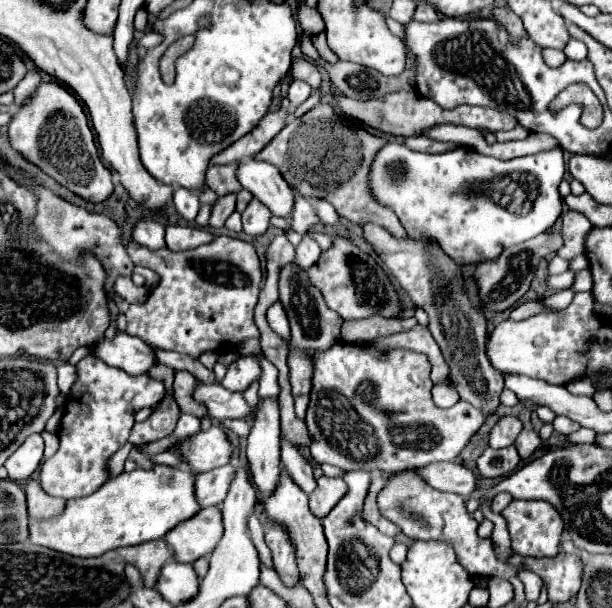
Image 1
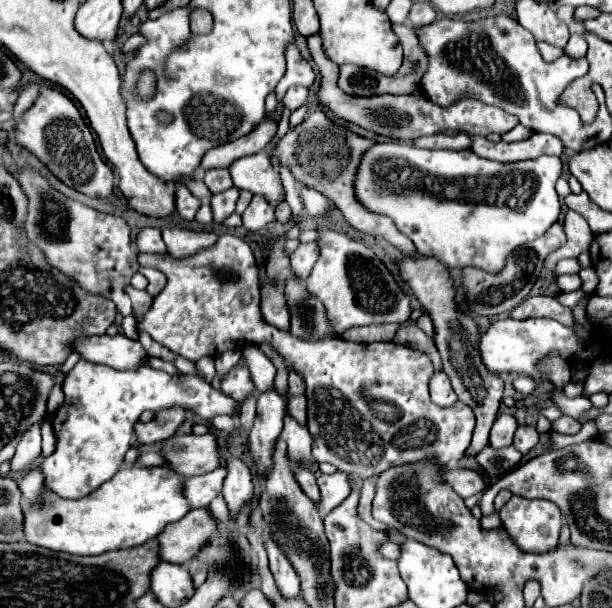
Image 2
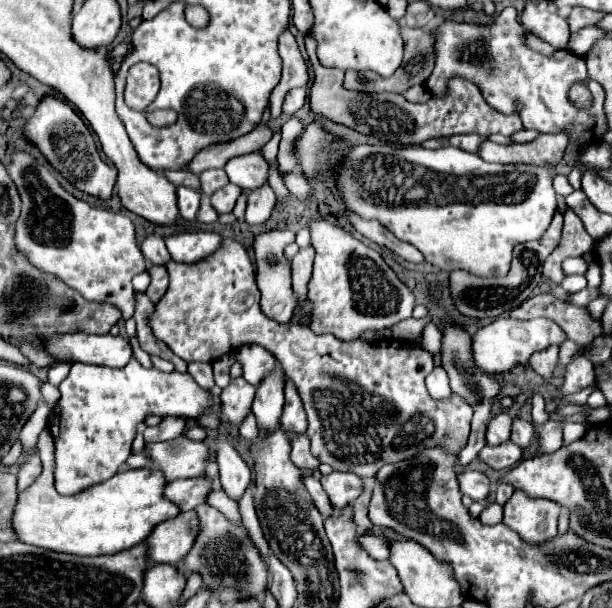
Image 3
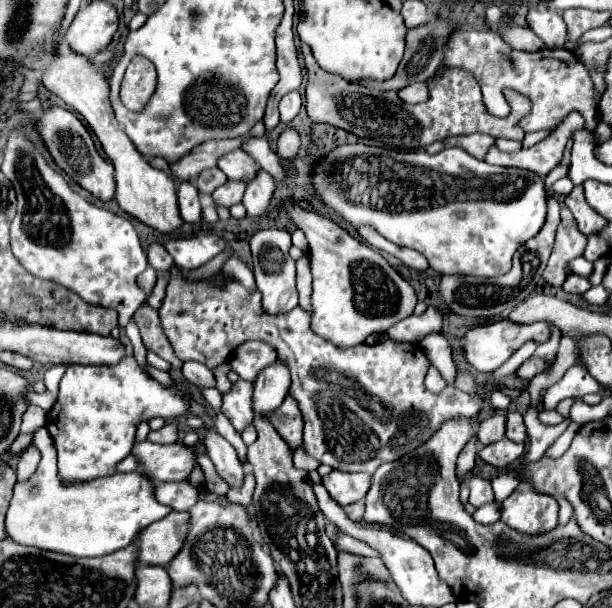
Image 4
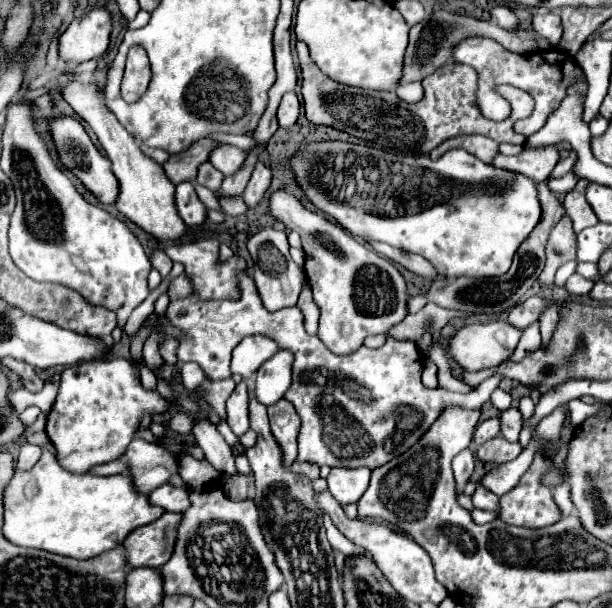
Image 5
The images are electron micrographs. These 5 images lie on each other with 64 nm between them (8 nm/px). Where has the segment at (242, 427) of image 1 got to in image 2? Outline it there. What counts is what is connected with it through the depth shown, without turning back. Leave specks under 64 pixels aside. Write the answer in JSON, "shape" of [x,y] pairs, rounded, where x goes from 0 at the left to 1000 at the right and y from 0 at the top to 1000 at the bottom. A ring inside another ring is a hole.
{"shape":[[[376,683],[353,684],[342,696],[353,707],[381,709],[386,706],[384,688]]]}

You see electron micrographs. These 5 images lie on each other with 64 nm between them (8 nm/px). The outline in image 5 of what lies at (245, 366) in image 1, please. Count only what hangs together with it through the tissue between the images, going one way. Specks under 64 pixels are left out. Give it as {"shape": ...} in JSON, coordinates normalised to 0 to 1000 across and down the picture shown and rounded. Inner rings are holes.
{"shape":[[[395,625],[392,632],[386,632],[382,645],[369,658],[369,694],[376,697],[376,704],[379,704],[379,711],[386,717],[395,717],[408,704],[408,694],[405,694],[405,661],[408,661],[405,635]]]}

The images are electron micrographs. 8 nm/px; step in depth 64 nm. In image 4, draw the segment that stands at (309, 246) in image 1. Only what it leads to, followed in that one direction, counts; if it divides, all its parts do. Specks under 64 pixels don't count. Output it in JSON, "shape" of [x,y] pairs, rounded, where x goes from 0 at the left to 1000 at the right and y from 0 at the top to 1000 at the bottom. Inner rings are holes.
{"shape":[[[503,414],[484,428],[484,477],[490,487],[490,507],[507,513],[507,484],[510,484],[510,451],[507,451],[507,424]]]}

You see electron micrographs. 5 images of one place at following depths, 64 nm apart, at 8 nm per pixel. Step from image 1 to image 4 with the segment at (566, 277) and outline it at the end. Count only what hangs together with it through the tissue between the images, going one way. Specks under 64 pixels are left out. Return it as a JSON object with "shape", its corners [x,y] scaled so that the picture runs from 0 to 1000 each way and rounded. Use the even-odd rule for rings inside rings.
{"shape":[[[928,451],[928,457],[925,457],[922,467],[918,467],[918,477],[922,477],[922,480],[935,480],[935,484],[951,484],[951,480],[958,480],[964,470],[967,470],[967,467],[961,464],[961,457],[941,454],[941,451]]]}

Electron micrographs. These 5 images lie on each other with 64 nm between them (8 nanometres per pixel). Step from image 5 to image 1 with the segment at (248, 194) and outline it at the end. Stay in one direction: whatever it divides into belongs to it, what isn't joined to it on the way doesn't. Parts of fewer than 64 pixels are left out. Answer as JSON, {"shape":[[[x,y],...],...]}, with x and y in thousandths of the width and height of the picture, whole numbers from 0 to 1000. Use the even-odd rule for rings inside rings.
{"shape":[[[415,326],[395,349],[395,382],[405,388],[428,388],[441,368],[441,355],[444,352],[438,349],[438,342],[431,342],[431,336]]]}

